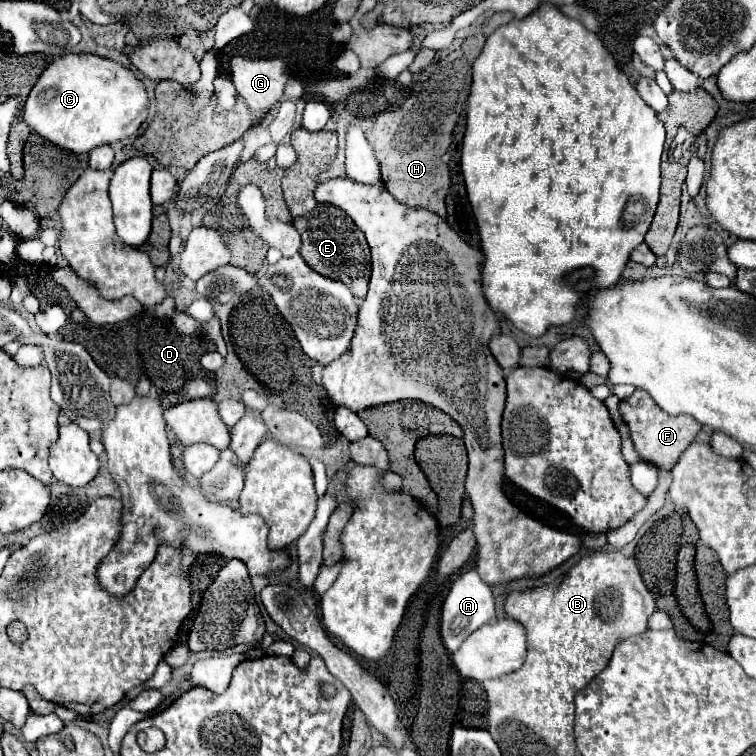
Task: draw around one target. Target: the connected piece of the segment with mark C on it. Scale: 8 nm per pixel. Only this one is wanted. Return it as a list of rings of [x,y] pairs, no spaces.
[[[66,54],[54,60],[40,74],[38,82],[26,98],[22,118],[30,126],[30,130],[38,132],[52,144],[76,154],[84,154],[92,152],[96,146],[112,144],[136,134],[142,122],[148,118],[148,94],[136,74],[120,62],[96,54]]]

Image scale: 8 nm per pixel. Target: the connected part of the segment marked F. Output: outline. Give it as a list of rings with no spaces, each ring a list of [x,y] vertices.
[[[636,390],[630,398],[622,400],[620,412],[622,412],[624,422],[630,428],[630,436],[632,436],[632,442],[634,442],[638,454],[644,460],[648,460],[648,462],[652,462],[664,470],[670,470],[676,464],[680,454],[692,444],[694,436],[700,432],[700,424],[696,424],[696,420],[692,420],[692,416],[684,416],[684,414],[670,416],[670,414],[666,414],[652,400],[652,396],[648,396],[648,392],[644,392],[644,390]]]

